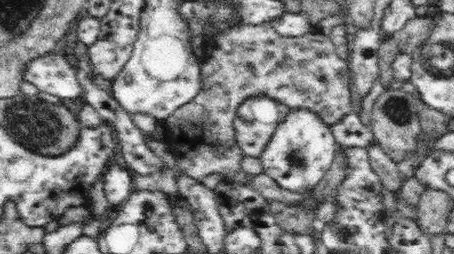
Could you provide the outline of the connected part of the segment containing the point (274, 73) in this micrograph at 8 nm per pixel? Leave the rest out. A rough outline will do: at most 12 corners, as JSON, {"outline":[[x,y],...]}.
{"outline":[[322,32],[206,38],[198,94],[162,122],[175,170],[242,172],[234,118],[262,96],[329,125],[351,71]]}

